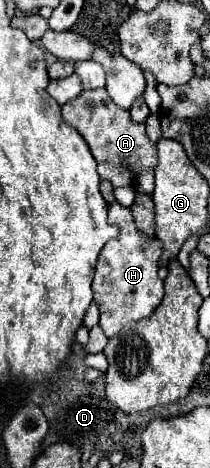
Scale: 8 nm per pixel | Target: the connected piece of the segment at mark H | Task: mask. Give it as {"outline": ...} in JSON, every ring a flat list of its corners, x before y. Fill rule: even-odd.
{"outline":[[120,203,108,207,108,223,118,225,120,235,108,241,98,257,94,273,94,303,100,309,100,327,108,337,114,337,122,327,148,317,164,297,164,285,158,277,158,259,162,245,156,237,144,237,134,223,132,211]]}

